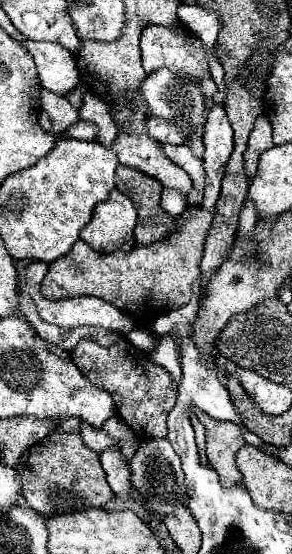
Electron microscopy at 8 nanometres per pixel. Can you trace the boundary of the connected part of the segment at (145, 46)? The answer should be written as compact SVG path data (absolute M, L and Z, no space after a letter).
M182 21L168 27L148 25L140 37L140 49L142 49L142 63L146 73L154 73L162 67L168 67L172 73L182 75L186 81L192 81L192 83L200 83L202 77L210 75L210 59L220 61L216 45L210 49L204 49L202 41L194 37L194 33L186 25L182 25Z

